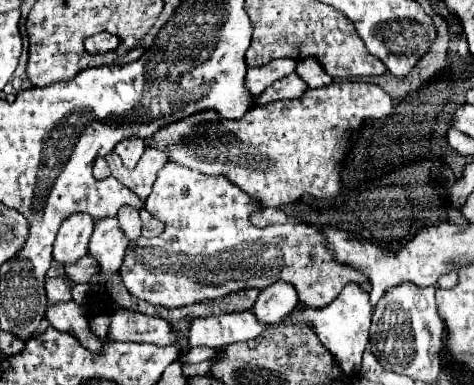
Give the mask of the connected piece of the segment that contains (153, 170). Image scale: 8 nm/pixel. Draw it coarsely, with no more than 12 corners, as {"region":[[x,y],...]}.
{"region":[[147,147],[133,171],[117,153],[109,167],[117,181],[149,197],[157,171],[169,161],[165,151]]}

